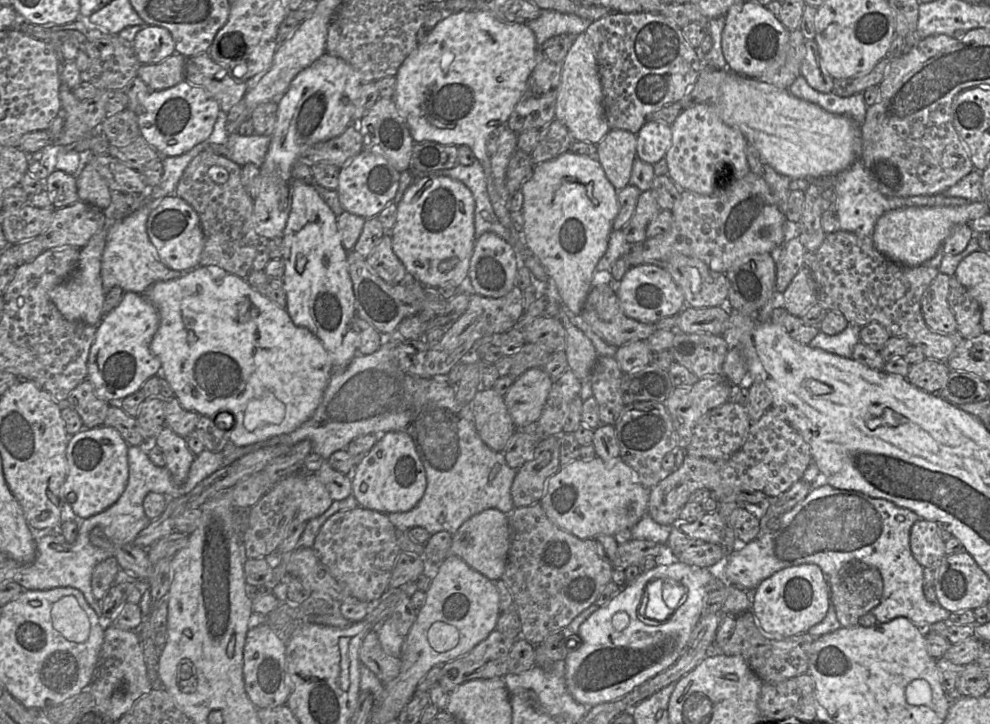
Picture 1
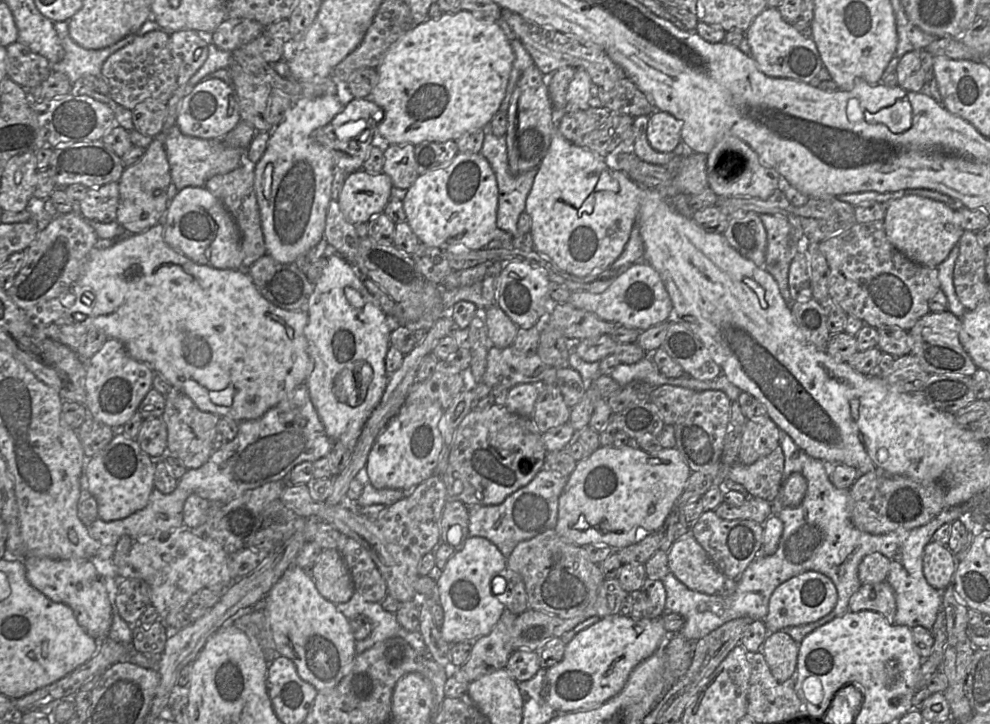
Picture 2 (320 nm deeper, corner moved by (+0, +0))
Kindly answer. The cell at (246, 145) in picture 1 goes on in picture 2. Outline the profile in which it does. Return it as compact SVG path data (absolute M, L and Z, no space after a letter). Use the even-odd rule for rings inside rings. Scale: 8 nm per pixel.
M173 125L167 132L164 142L170 166L171 181L178 191L188 187L204 187L213 176L229 173L243 163L247 149L226 147L220 139L200 139L186 136L178 126Z

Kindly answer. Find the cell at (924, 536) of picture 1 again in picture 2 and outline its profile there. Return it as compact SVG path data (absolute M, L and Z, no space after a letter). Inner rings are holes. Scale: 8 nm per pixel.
M931 540L923 554L923 572L927 582L939 591L945 590L953 583L959 561L946 545Z

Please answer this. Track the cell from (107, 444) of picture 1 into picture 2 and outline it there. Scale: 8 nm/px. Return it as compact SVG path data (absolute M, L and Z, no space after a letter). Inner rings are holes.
M116 434L96 455L87 458L84 466L87 489L98 503L98 518L105 522L120 520L145 508L154 489L156 464L142 451L136 439Z

